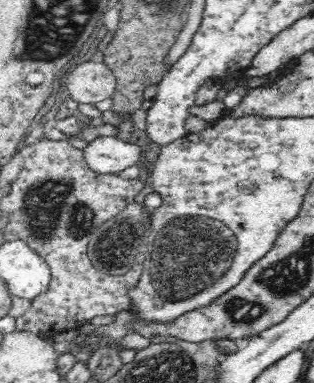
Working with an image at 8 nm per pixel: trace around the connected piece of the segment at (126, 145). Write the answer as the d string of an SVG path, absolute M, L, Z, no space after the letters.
M111 136L97 138L83 150L87 165L101 175L118 175L129 167L143 164L143 153L141 145Z

